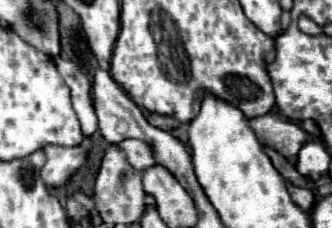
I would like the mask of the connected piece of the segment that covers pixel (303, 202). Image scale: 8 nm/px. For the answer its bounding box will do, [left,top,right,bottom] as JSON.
[288,184,316,212]

